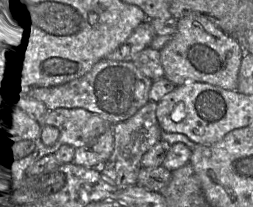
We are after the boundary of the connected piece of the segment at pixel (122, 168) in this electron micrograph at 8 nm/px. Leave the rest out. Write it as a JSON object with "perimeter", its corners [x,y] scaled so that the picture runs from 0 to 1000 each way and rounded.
{"perimeter":[[[589,488],[518,570],[443,604],[451,715],[435,763],[391,816],[399,845],[439,889],[458,899],[542,889],[565,749],[636,676],[640,633],[617,570],[617,517],[621,498]]]}

